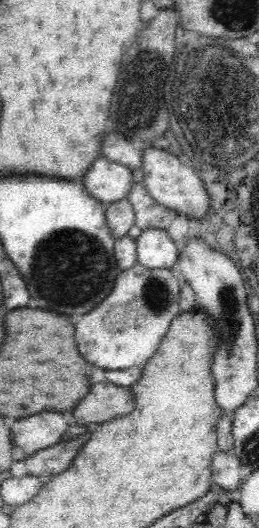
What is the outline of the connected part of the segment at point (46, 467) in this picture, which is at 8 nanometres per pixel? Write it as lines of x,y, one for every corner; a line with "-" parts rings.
86,435
70,441
59,441
43,450
27,456
21,462
25,465
26,474
39,477
45,484
55,475
67,470
73,463
75,454
81,450
86,442

